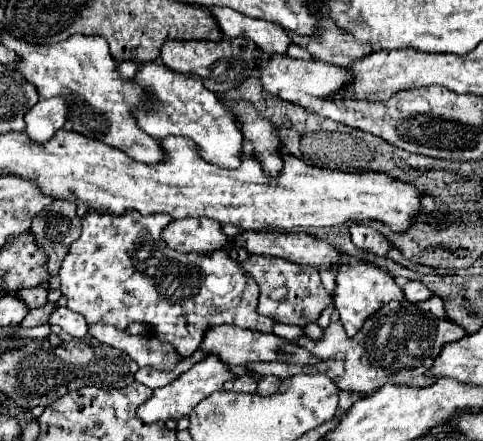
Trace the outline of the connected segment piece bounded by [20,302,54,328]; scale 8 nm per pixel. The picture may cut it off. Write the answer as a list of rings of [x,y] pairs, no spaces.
[[[46,304],[46,306],[42,306],[42,308],[34,308],[34,310],[30,310],[28,314],[26,314],[26,318],[22,320],[22,328],[30,328],[30,326],[39,326],[45,323],[48,323],[50,312],[52,312],[52,308],[54,308],[54,304]]]

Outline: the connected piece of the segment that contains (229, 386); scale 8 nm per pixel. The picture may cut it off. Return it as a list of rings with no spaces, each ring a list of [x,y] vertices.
[[[240,376],[240,378],[234,378],[230,382],[226,382],[226,390],[234,390],[234,392],[250,392],[254,394],[256,392],[256,378],[254,376]]]

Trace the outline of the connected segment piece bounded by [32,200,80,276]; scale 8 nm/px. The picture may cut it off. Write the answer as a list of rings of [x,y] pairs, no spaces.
[[[56,200],[60,210],[52,210],[50,206],[36,214],[32,220],[32,234],[46,250],[46,266],[50,276],[56,276],[64,256],[70,250],[70,244],[80,236],[80,218],[76,216],[76,204],[66,200]]]

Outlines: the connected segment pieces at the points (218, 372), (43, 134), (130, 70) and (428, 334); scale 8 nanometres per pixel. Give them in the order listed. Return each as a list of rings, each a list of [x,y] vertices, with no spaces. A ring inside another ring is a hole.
[[[206,356],[204,360],[196,362],[190,370],[186,370],[184,374],[180,374],[176,380],[172,380],[170,384],[156,388],[152,398],[148,398],[140,408],[138,408],[138,418],[142,418],[144,422],[152,424],[152,422],[164,422],[164,420],[180,420],[182,416],[188,416],[194,406],[204,400],[206,396],[210,396],[212,392],[222,390],[224,382],[234,378],[234,374],[228,370],[228,366],[224,362],[220,362],[216,356]]]
[[[50,98],[50,100],[40,100],[30,108],[26,114],[26,128],[24,132],[32,142],[46,142],[54,136],[56,130],[60,130],[66,122],[68,106],[62,98]]]
[[[120,61],[117,62],[117,70],[122,77],[132,79],[138,71],[138,64],[131,61]]]
[[[396,300],[388,302],[376,314],[372,314],[364,322],[362,330],[354,334],[354,338],[344,332],[342,322],[332,320],[330,326],[324,330],[322,338],[314,340],[314,356],[318,356],[318,364],[314,366],[300,366],[292,362],[256,362],[256,366],[246,366],[246,370],[260,376],[276,374],[282,380],[300,372],[326,374],[340,390],[352,390],[362,394],[372,394],[384,384],[406,384],[414,388],[424,388],[432,384],[432,380],[424,374],[432,366],[434,358],[440,354],[442,346],[446,342],[456,342],[462,336],[466,336],[466,330],[462,330],[454,322],[436,318],[434,314],[420,310],[408,300]]]

